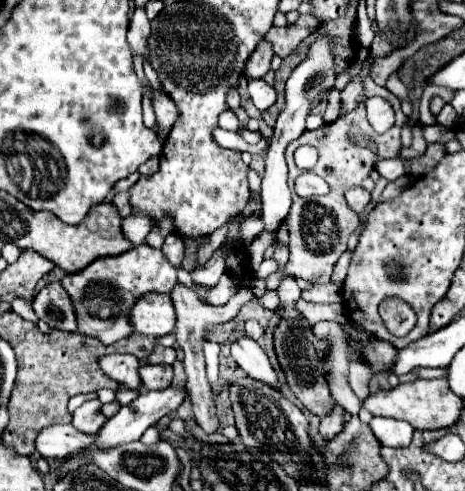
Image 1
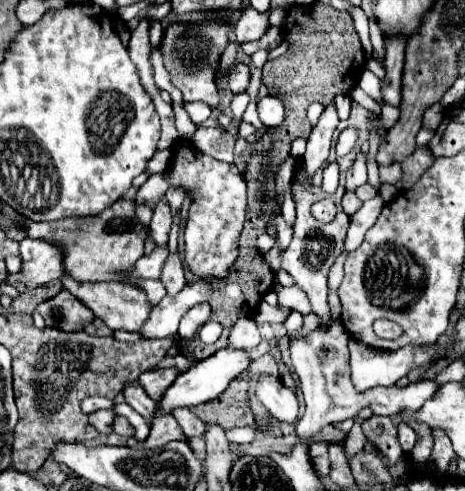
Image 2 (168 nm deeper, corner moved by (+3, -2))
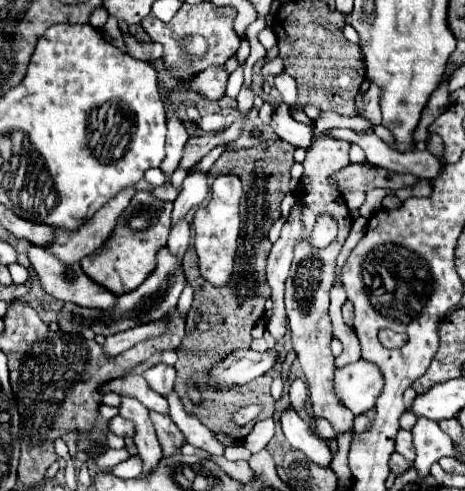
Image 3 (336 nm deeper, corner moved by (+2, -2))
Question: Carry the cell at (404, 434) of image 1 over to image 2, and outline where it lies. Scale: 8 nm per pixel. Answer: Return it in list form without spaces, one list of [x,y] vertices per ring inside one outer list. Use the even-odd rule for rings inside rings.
[[[405,423],[399,425],[399,443],[401,443],[405,453],[411,453],[411,449],[417,443],[417,433],[409,425],[405,425]]]

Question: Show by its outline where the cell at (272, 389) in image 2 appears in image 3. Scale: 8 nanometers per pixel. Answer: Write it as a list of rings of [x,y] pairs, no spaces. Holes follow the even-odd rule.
[[[288,407],[282,411],[280,423],[282,423],[282,431],[284,431],[288,443],[294,449],[304,451],[318,465],[324,465],[324,467],[330,465],[332,455],[330,455],[328,447],[310,431],[308,423],[304,423],[300,419],[300,415],[294,411],[294,407]]]

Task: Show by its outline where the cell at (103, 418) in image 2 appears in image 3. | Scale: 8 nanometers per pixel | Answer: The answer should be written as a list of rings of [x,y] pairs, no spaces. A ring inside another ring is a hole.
[[[116,415],[114,419],[110,419],[108,429],[118,435],[118,437],[132,437],[134,435],[134,423],[130,423],[128,419],[122,419],[120,415]]]

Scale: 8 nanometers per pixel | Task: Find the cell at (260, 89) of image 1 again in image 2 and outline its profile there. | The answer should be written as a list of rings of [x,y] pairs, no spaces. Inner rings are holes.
[[[263,97],[259,99],[257,103],[257,111],[259,111],[259,119],[261,123],[267,127],[267,129],[273,129],[273,127],[279,127],[285,119],[285,107],[281,103],[281,99],[277,97]]]

